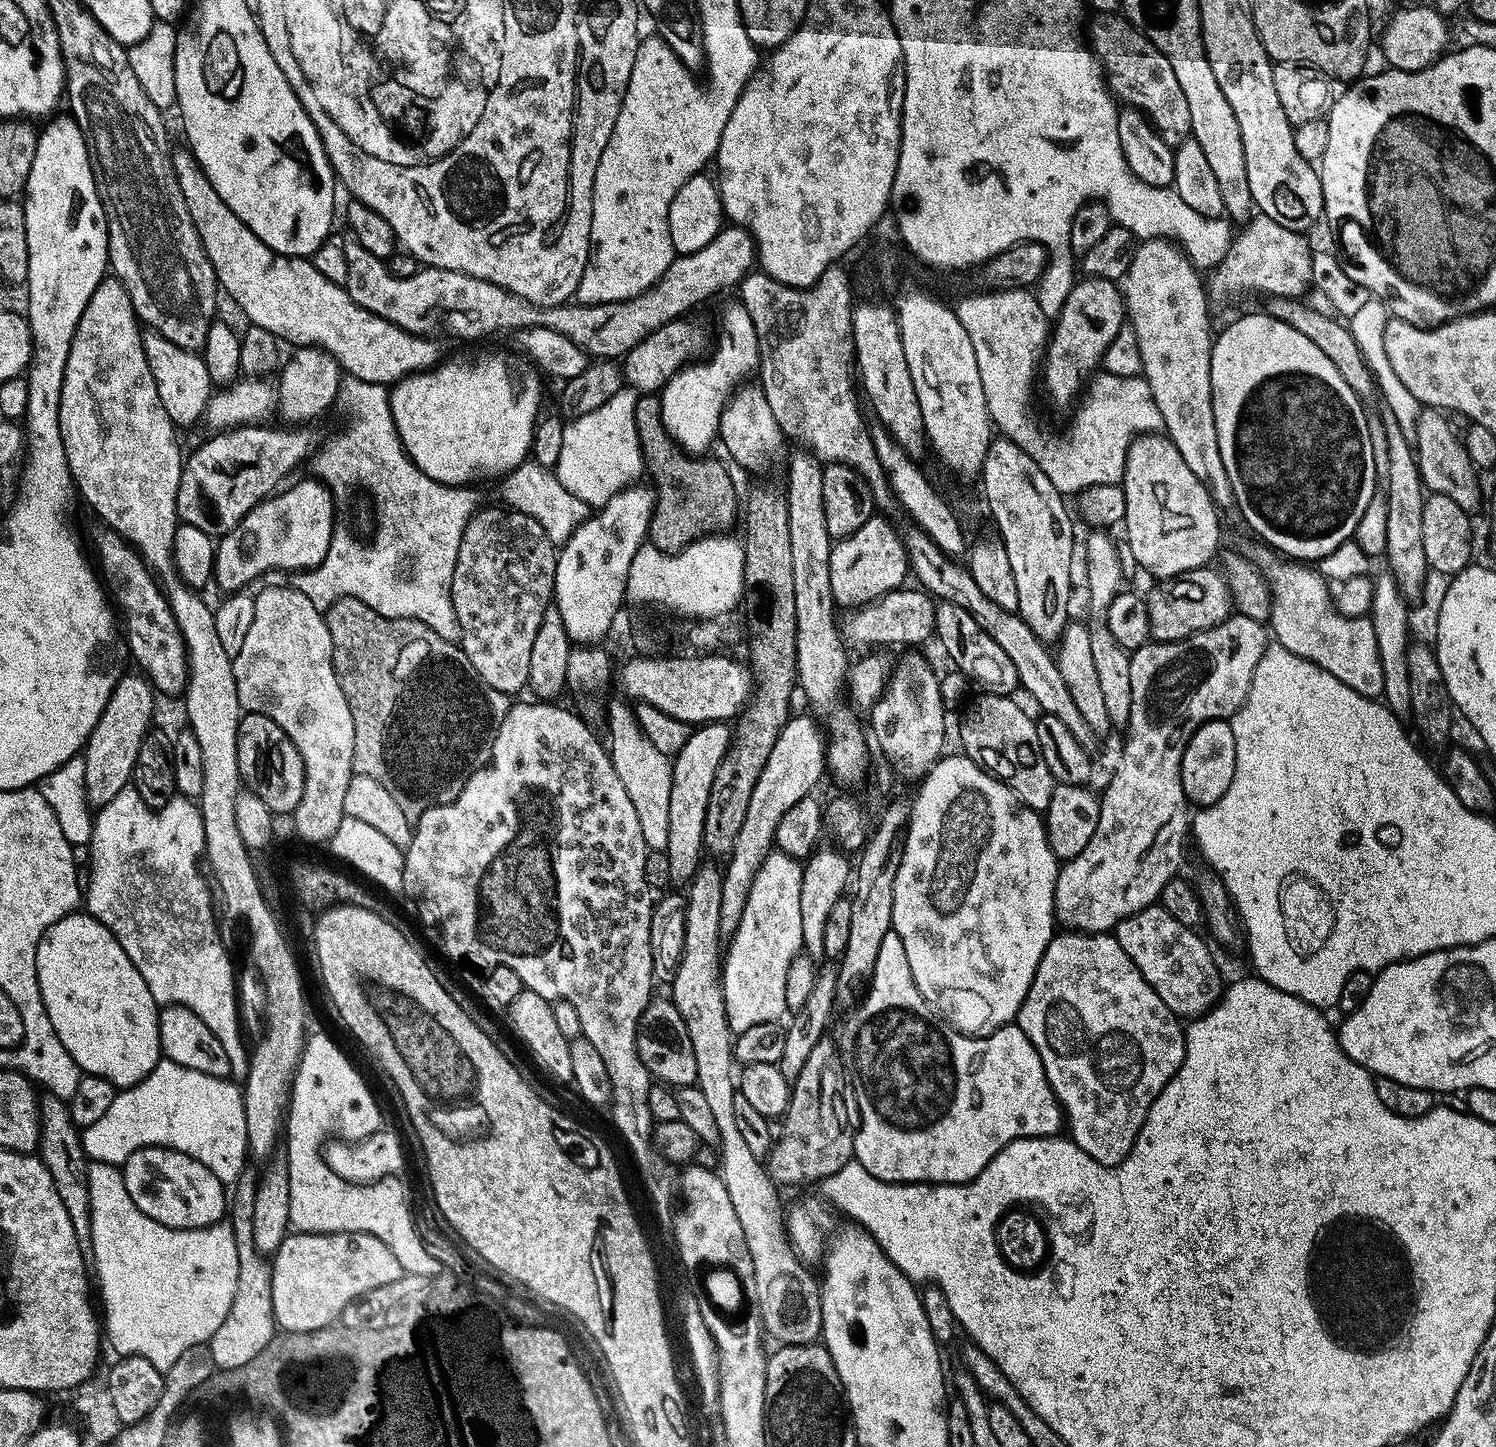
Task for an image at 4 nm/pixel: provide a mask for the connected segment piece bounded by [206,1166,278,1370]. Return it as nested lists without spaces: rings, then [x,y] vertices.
[[[246,1166],[241,1170],[230,1192],[230,1223],[234,1242],[238,1246],[238,1286],[234,1286],[234,1302],[230,1302],[230,1314],[226,1314],[222,1326],[214,1330],[211,1340],[206,1345],[212,1352],[213,1365],[220,1370],[246,1366],[250,1358],[258,1358],[258,1354],[266,1350],[266,1346],[278,1332],[272,1301],[272,1265],[269,1257],[259,1253],[254,1246],[254,1200],[257,1177],[257,1169]]]

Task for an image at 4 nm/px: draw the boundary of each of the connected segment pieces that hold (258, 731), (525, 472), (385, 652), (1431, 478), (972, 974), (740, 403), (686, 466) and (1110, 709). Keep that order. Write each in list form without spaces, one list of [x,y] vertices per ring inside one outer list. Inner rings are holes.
[[[244,712],[238,726],[238,770],[240,779],[274,814],[295,813],[302,802],[304,763],[290,738],[270,718],[257,712]]]
[[[529,458],[519,464],[514,471],[505,473],[496,492],[505,507],[515,508],[517,512],[528,514],[547,531],[551,542],[557,548],[573,536],[577,526],[587,520],[592,514],[591,505],[588,505],[574,494],[570,494],[560,482],[559,475]]]
[[[347,596],[334,602],[326,609],[324,621],[330,630],[332,665],[336,671],[338,682],[342,684],[342,694],[346,694],[346,702],[350,706],[350,718],[354,718],[353,773],[377,780],[386,790],[390,790],[390,798],[394,798],[394,802],[398,802],[398,806],[402,806],[402,810],[412,818],[419,818],[423,812],[436,808],[440,804],[454,802],[464,788],[464,783],[468,781],[468,777],[485,763],[495,734],[502,726],[508,713],[510,707],[509,693],[494,690],[494,686],[482,682],[478,670],[474,670],[470,658],[464,653],[463,647],[459,643],[442,638],[433,628],[417,620],[386,618],[370,606],[366,606],[366,602]]]
[[[1425,407],[1421,411],[1414,433],[1416,463],[1420,465],[1422,483],[1429,493],[1446,494],[1472,514],[1480,504],[1480,484],[1476,481],[1478,469],[1470,462],[1461,437],[1448,425],[1447,419],[1449,417],[1439,408]]]
[[[941,755],[936,764],[928,771],[927,776],[919,781],[920,793],[917,794],[916,801],[910,804],[908,834],[904,837],[904,853],[902,862],[898,866],[898,878],[894,878],[892,931],[898,934],[898,938],[902,938],[902,946],[906,946],[906,962],[910,962],[910,974],[914,978],[914,986],[918,986],[922,998],[926,998],[926,1002],[932,1007],[933,1012],[941,1017],[945,1024],[949,1024],[958,1032],[963,1032],[965,1036],[991,1036],[1005,1024],[1015,1021],[1022,1002],[1030,990],[1034,974],[1038,970],[1038,962],[1053,938],[1052,924],[1054,925],[1056,911],[1054,894],[1061,865],[1050,850],[1046,830],[1038,830],[1038,834],[1022,832],[1020,822],[1012,816],[1012,808],[1018,801],[1007,784],[1003,784],[993,775],[986,778],[986,770],[974,763],[968,756],[948,755]]]
[[[752,382],[749,388],[744,387],[737,387],[724,405],[718,436],[721,441],[724,439],[724,448],[732,455],[734,463],[741,464],[748,472],[764,472],[775,464],[785,463],[786,437],[778,422],[774,422],[770,402],[766,402],[766,394],[760,389],[759,383]]]
[[[637,395],[635,403],[634,422],[637,424],[642,452],[648,454],[652,447],[660,451],[656,456],[656,465],[652,468],[653,474],[660,477],[657,478],[654,488],[656,504],[652,508],[647,539],[659,552],[675,554],[695,540],[727,533],[728,524],[724,519],[736,508],[736,488],[732,485],[731,474],[716,460],[693,458],[679,447],[673,446],[674,441],[665,433],[658,415],[658,400],[655,395]],[[670,446],[672,449],[667,456],[664,451]]]
[[[1103,529],[1089,531],[1086,538],[1086,582],[1088,584],[1088,612],[1085,621],[1090,634],[1090,651],[1094,657],[1094,667],[1098,673],[1098,686],[1102,689],[1104,701],[1106,701],[1106,714],[1110,714],[1110,722],[1120,730],[1127,729],[1130,718],[1130,662],[1131,655],[1121,648],[1119,642],[1110,634],[1108,629],[1109,608],[1113,605],[1114,598],[1123,591],[1124,564],[1120,556],[1120,550],[1109,537],[1110,534]]]

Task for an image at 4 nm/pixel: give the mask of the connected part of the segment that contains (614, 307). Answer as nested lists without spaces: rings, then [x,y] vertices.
[[[739,226],[725,227],[702,250],[685,256],[677,255],[670,267],[661,274],[660,279],[644,292],[640,292],[629,300],[615,300],[609,304],[582,304],[579,302],[565,302],[556,305],[555,308],[541,308],[507,292],[505,288],[499,288],[497,284],[491,284],[485,280],[479,280],[473,276],[467,276],[464,272],[455,272],[445,268],[421,267],[410,278],[396,278],[389,271],[389,265],[379,256],[375,256],[360,245],[355,238],[345,239],[345,260],[348,263],[348,278],[346,287],[350,298],[358,306],[386,318],[390,323],[406,329],[408,332],[428,334],[428,331],[437,324],[456,336],[488,336],[491,332],[508,332],[511,328],[523,330],[526,328],[549,328],[558,330],[558,334],[566,334],[568,338],[581,349],[588,352],[594,358],[623,358],[629,350],[638,346],[652,333],[657,332],[662,326],[666,326],[671,320],[681,319],[691,310],[695,304],[724,292],[727,288],[735,289],[740,281],[753,271],[754,268],[754,241],[748,235],[748,229]]]

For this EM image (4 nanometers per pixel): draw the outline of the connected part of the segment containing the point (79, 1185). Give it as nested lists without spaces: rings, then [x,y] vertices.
[[[44,1094],[39,1097],[38,1107],[40,1110],[39,1158],[46,1166],[46,1170],[50,1170],[50,1178],[54,1178],[54,1190],[58,1190],[58,1198],[62,1198],[62,1206],[66,1206],[66,1214],[70,1214],[70,1226],[74,1226],[78,1246],[85,1254],[91,1253],[90,1186],[88,1185],[90,1161],[84,1152],[81,1129],[77,1128],[72,1120],[67,1100],[59,1100],[56,1096]]]

